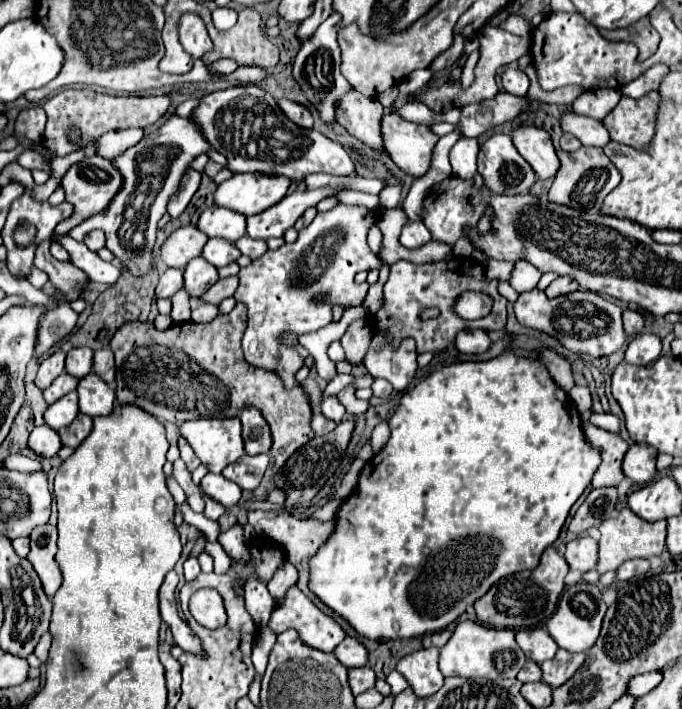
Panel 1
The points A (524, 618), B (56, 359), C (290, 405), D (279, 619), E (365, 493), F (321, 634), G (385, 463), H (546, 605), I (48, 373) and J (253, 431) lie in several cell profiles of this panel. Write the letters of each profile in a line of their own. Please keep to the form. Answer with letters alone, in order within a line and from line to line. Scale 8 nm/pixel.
A H
B I
C
D F
E G
J

